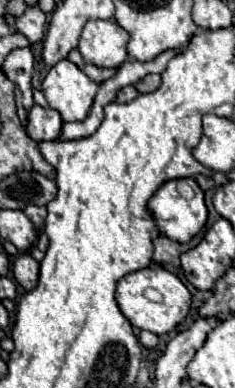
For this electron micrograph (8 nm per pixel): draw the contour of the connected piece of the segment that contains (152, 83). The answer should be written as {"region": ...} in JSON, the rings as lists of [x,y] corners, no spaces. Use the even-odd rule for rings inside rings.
{"region":[[[146,75],[142,81],[136,83],[136,89],[140,93],[152,93],[158,89],[158,85],[160,85],[160,75]]]}

